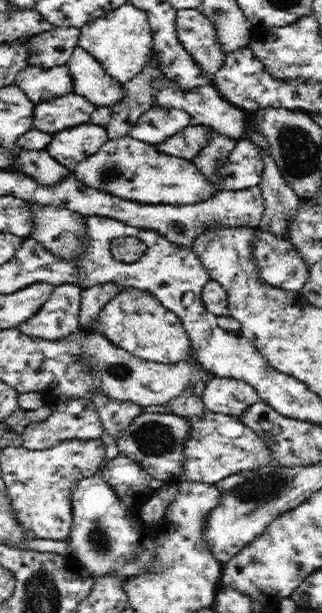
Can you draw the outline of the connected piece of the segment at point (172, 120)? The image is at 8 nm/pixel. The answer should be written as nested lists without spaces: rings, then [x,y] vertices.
[[[155,104],[141,114],[130,129],[129,135],[156,145],[184,130],[191,123],[193,120],[190,113],[183,108]]]

